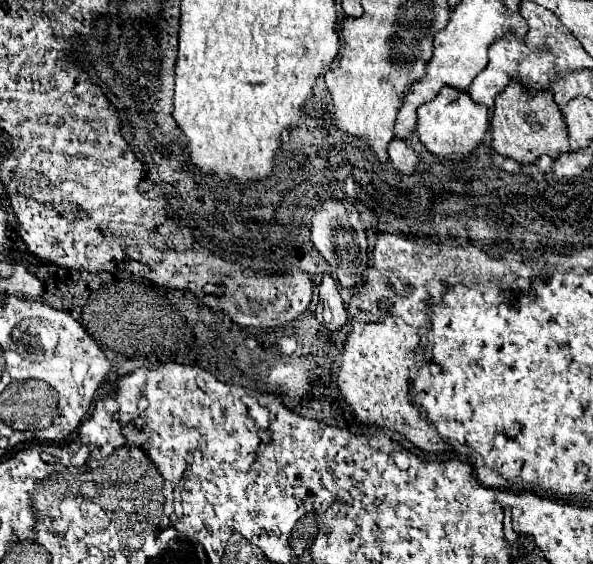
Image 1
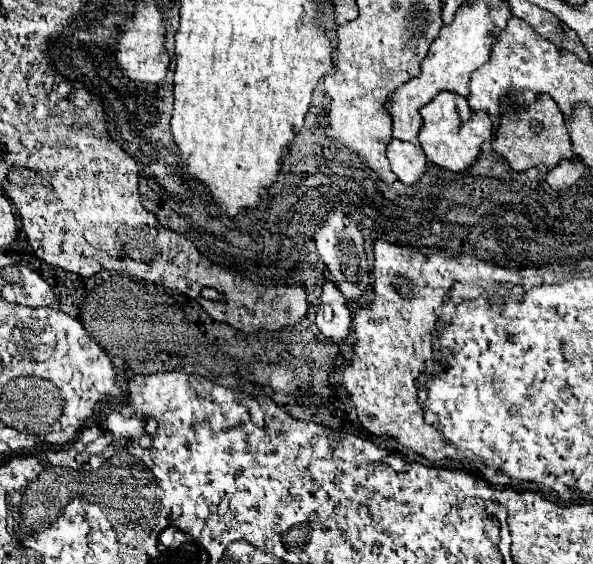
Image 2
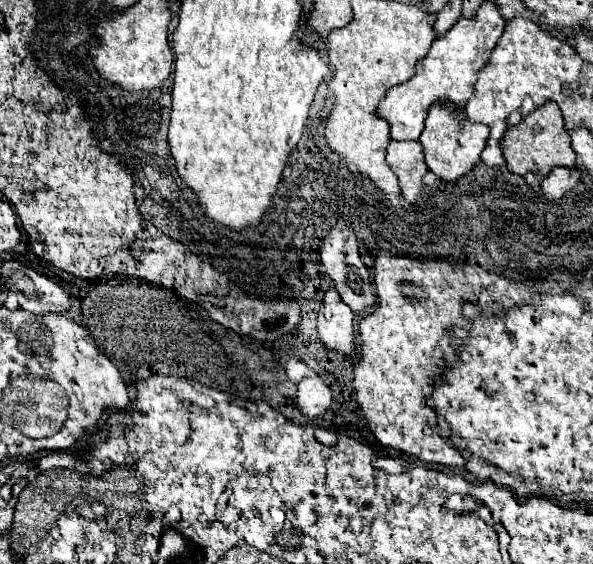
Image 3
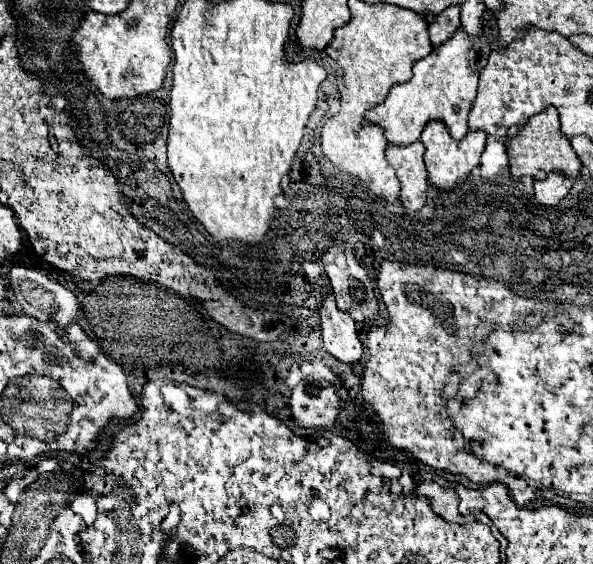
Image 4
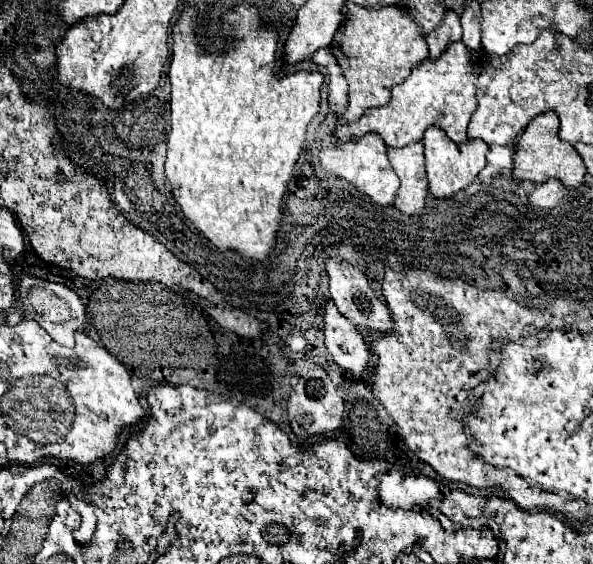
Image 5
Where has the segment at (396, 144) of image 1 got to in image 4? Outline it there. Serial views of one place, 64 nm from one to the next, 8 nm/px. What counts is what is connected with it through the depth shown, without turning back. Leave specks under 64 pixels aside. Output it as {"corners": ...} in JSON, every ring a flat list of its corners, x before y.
{"corners":[[414,142,408,146,390,144,386,150,386,160,396,170,396,176,400,180,399,200,410,212,419,211,426,203,428,180,422,156,422,142]]}

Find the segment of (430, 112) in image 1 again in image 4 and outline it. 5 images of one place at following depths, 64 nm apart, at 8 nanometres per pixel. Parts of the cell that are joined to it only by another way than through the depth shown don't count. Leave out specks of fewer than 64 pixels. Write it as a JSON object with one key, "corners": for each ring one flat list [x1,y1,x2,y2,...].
{"corners":[[430,120,426,124,420,140,426,146,424,162,426,162,426,168,428,168,428,180,436,188,450,190,450,188,456,186,456,182,462,176,468,176,480,164,480,154,484,152,484,144,486,144,486,132,470,130,462,140,454,140,448,132,448,126,442,120]]}

